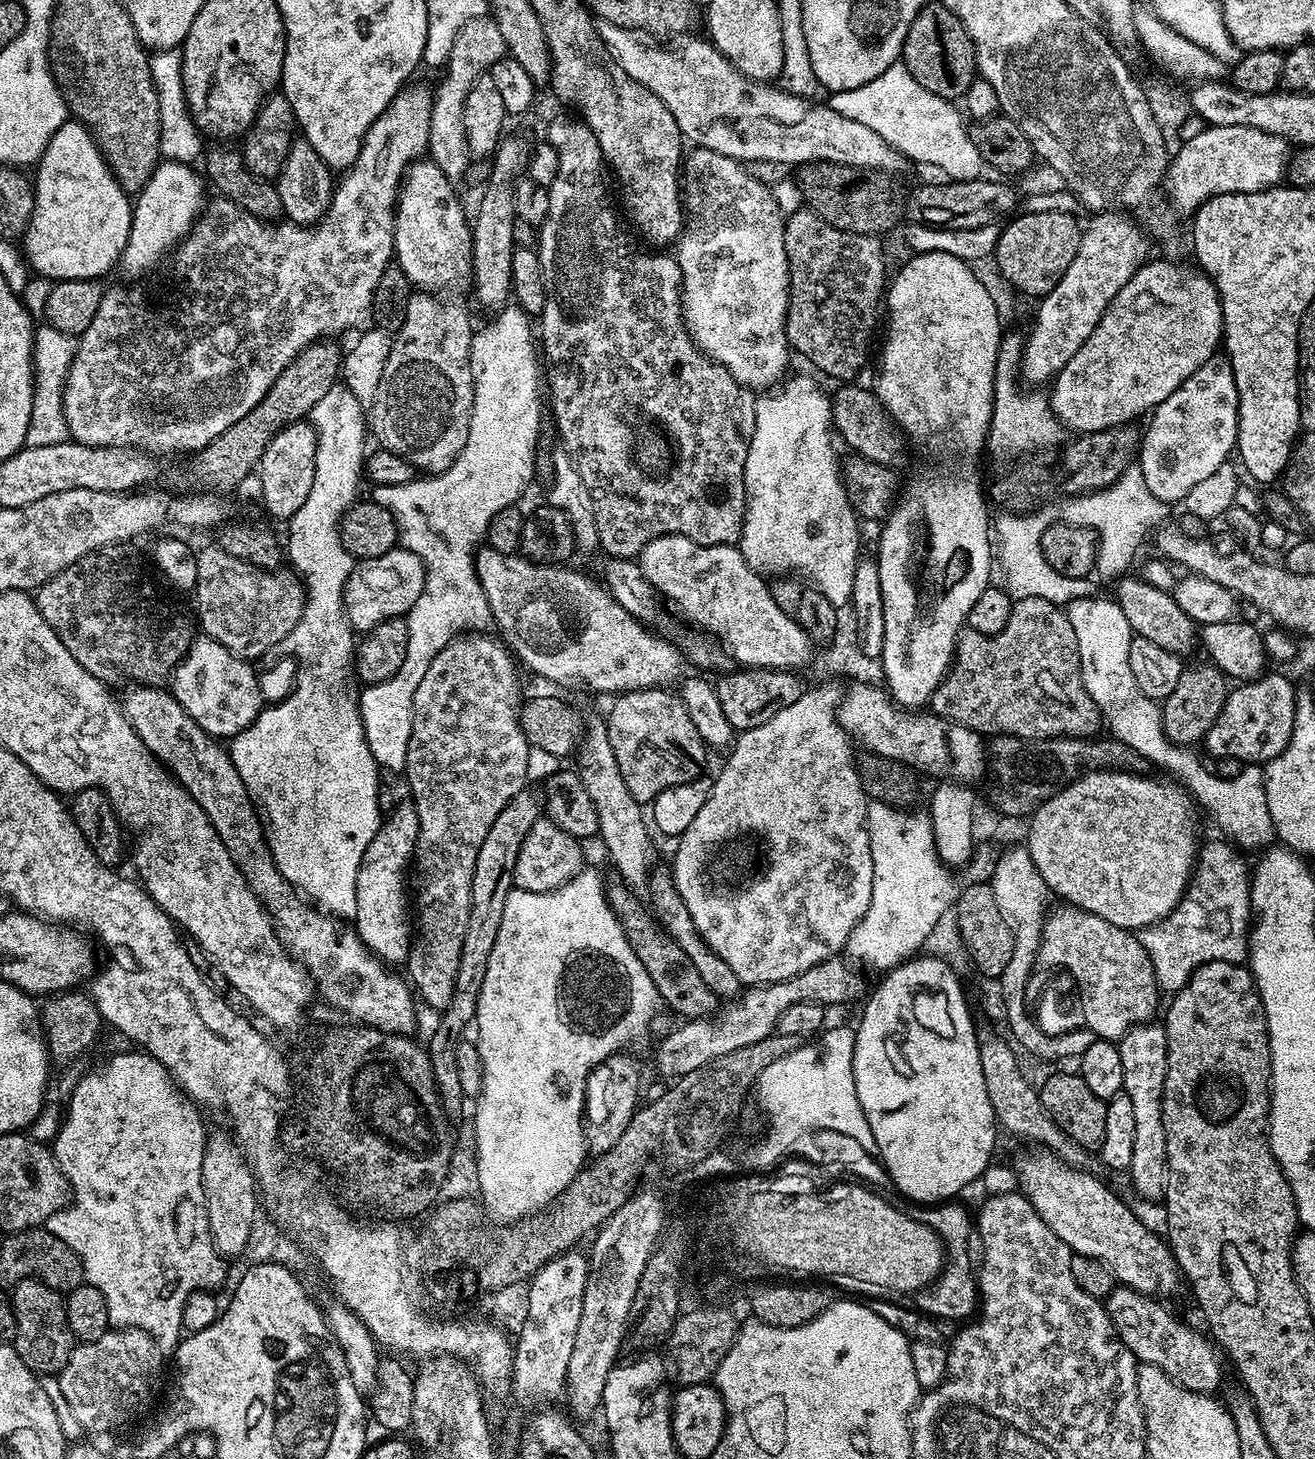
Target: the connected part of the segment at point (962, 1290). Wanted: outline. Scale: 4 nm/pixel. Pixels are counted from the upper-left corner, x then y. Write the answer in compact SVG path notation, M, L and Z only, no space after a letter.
M940 1202L935 1206L926 1204L913 1203L910 1208L910 1214L918 1222L922 1222L926 1226L930 1226L944 1242L946 1249L946 1263L944 1271L940 1273L938 1279L927 1290L919 1293L918 1299L921 1304L918 1304L919 1311L927 1314L932 1318L944 1320L956 1320L964 1311L975 1313L978 1308L978 1276L974 1271L974 1260L972 1264L972 1240L974 1244L974 1220L962 1205L956 1204L960 1202Z

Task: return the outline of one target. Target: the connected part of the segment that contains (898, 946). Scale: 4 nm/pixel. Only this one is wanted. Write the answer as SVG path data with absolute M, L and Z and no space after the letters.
M877 800L868 805L868 837L870 858L874 858L874 886L866 914L850 934L846 956L849 961L869 964L879 974L887 974L905 960L917 955L923 949L920 947L927 940L929 943L933 939L936 923L949 915L958 895L957 885L952 885L952 880L948 877L949 869L936 852L929 813L924 810L916 811L892 808Z

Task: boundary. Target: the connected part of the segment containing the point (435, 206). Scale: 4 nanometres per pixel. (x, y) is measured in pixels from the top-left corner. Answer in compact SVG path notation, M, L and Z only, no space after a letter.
M421 158L413 162L402 181L399 197L396 201L396 229L394 229L394 260L401 271L404 272L406 278L412 286L420 290L444 290L440 288L448 288L451 284L456 284L459 280L467 281L472 275L472 229L470 220L464 217L464 208L460 205L460 200L456 197L453 181L449 180L446 174L442 174L442 170L432 161L431 158Z

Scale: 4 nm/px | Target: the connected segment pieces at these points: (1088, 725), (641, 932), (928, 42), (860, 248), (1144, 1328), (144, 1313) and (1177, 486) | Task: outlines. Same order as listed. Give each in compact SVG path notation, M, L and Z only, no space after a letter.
M1046 598L1016 600L1006 630L993 636L961 631L952 666L932 695L930 710L989 737L1092 738L1102 728L1100 707L1082 682L1074 626L1070 626L1067 611Z
M609 883L606 888L608 905L612 907L613 914L619 918L634 954L638 954L642 966L646 966L646 974L650 974L661 1001L665 1005L669 1004L678 1015L684 1016L680 1018L685 1021L711 1017L717 1011L718 997L712 993L710 986L706 986L706 982L702 982L698 970L694 970L694 962L686 958L682 946L671 940L663 928L653 923L650 916L648 921L648 916L640 905L641 897L629 891L623 883L615 883Z
M938 2L925 3L922 11L910 22L910 30L904 39L902 63L931 94L940 95L942 98L956 102L970 90L970 86L978 78L976 67L976 47L972 45L970 34L962 26L962 22L946 6Z
M801 210L799 212L793 212L791 215L785 219L784 222L784 241L786 242L786 258L788 259L788 273L790 274L790 286L788 287L788 313L786 314L786 334L788 335L788 343L791 345L793 349L796 348L801 352L802 355L805 356L806 359L809 360L810 363L813 364L814 367L817 368L820 372L825 372L828 376L833 376L836 379L836 382L852 382L857 379L856 375L859 374L860 371L864 368L864 363L868 360L868 347L872 344L872 331L876 328L876 311L881 311L882 308L882 289L886 284L886 276L884 280L884 260L880 257L880 240L874 236L859 236L858 234L854 234L853 232L842 232L835 228L834 226L830 226L830 222L826 222L822 219L818 214L814 214L810 210Z
M1123 1286L1113 1288L1106 1301L1108 1317L1112 1319L1112 1324L1115 1326L1117 1334L1120 1335L1120 1341L1133 1352L1139 1363L1158 1366L1158 1370L1165 1372L1174 1383L1181 1384L1182 1387L1191 1392L1215 1393L1217 1391L1215 1388L1219 1386L1220 1379L1224 1376L1224 1368L1220 1365L1222 1356L1217 1345L1203 1331L1201 1331L1202 1333L1195 1332L1190 1325L1175 1320L1160 1304L1163 1303L1159 1299L1143 1296L1140 1292Z
M131 1050L109 1055L108 1058L109 1060L101 1068L88 1073L85 1071L81 1075L73 1096L67 1099L68 1117L65 1118L64 1125L61 1126L60 1133L56 1136L54 1155L62 1174L68 1180L70 1203L53 1214L48 1219L46 1227L50 1234L62 1238L62 1242L66 1242L66 1246L70 1246L70 1250L78 1254L84 1267L85 1281L93 1284L98 1290L102 1290L102 1298L106 1298L108 1322L113 1329L138 1328L141 1332L148 1332L157 1341L164 1342L164 1340L172 1339L175 1341L182 1332L182 1310L187 1296L192 1291L200 1289L216 1290L216 1287L224 1280L226 1260L212 1244L202 1190L202 1158L206 1151L206 1131L204 1132L204 1124L200 1121L199 1114L201 1113L197 1105L182 1095L172 1076L154 1057L143 1050Z
M1224 358L1207 360L1170 398L1162 401L1157 408L1151 409L1152 421L1142 432L1138 449L1138 466L1142 470L1142 478L1146 478L1146 486L1150 486L1150 494L1169 506L1179 505L1187 498L1190 490L1198 482L1205 481L1210 474L1223 464L1229 463L1236 447L1238 434L1238 386L1232 373L1232 366Z

